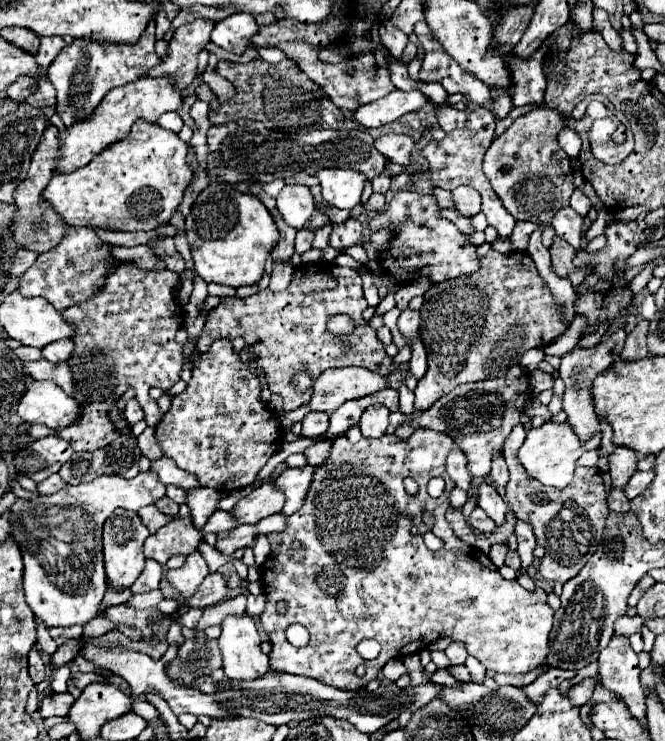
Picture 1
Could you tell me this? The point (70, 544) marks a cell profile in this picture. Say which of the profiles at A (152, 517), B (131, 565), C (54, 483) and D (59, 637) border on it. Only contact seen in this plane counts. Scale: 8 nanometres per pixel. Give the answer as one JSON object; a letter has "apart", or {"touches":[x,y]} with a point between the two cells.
{"A":{"touches":[145,505]},"B":{"touches":[102,540]},"C":{"touches":[53,493]},"D":{"touches":[66,627]}}

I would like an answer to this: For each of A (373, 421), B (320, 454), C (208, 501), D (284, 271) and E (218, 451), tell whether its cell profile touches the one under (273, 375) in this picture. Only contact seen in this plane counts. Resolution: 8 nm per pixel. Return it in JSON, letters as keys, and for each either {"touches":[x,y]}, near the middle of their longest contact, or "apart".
{"A":"apart","B":"apart","C":"apart","D":{"touches":[287,284]},"E":{"touches":[213,342]}}

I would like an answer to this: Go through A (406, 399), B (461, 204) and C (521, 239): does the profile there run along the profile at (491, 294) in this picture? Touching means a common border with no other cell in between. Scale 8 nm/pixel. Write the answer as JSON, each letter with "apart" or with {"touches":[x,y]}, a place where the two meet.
{"A":{"touches":[414,399]},"B":"apart","C":{"touches":[518,252]}}

